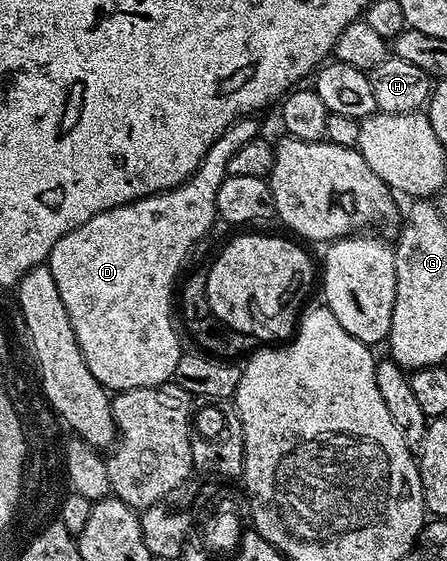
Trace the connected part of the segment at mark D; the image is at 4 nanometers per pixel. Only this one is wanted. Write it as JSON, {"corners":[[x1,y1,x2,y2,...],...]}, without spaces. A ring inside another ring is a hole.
{"corners":[[256,117,235,119,210,145,200,168,185,183,90,217,90,221,63,235,48,254,46,266,54,277,54,285,58,285,62,305,66,305,66,313,70,317,70,325,74,329,82,357,90,373,94,373,94,377,109,392,159,387,175,376,182,354,180,339,172,324,176,274,179,273,188,250,211,229,212,222,217,222,216,198,222,181,229,176,230,157,238,153,238,149,242,149,246,141,261,134,258,120]]}

